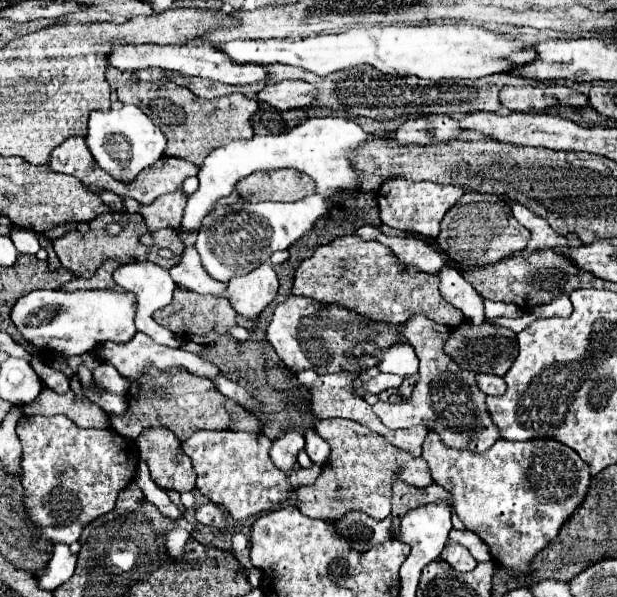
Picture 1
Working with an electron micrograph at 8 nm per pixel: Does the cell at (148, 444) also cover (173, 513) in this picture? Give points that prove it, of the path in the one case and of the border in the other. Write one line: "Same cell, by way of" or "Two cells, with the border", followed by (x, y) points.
Two cells, with the border (141, 459), (145, 460), (146, 464), (149, 466), (149, 473), (151, 479), (153, 479), (153, 481), (159, 487), (162, 487), (165, 490)

